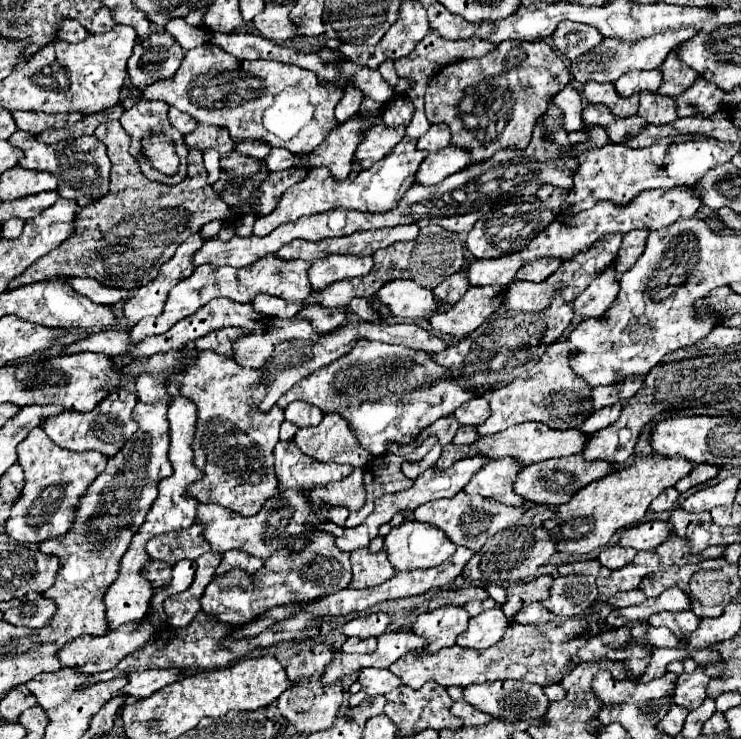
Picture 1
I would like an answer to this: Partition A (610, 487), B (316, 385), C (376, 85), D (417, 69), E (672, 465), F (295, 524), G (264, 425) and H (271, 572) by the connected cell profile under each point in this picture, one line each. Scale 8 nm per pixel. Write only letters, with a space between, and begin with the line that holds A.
A E
B
C
D
F
G
H

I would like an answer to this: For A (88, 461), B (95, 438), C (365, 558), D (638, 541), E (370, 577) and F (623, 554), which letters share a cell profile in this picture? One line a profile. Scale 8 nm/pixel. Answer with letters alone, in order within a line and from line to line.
A
B
C E
D
F

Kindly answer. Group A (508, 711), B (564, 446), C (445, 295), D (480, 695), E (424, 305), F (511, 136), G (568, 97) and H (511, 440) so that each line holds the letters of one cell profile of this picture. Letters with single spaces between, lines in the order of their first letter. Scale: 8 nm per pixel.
A D
B H
C
E
F
G

